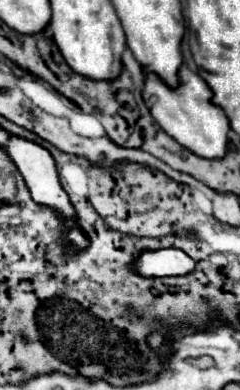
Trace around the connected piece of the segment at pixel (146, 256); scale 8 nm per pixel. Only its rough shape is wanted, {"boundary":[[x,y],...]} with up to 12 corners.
{"boundary":[[183,249],[141,251],[131,269],[141,277],[191,273],[195,259]]}

